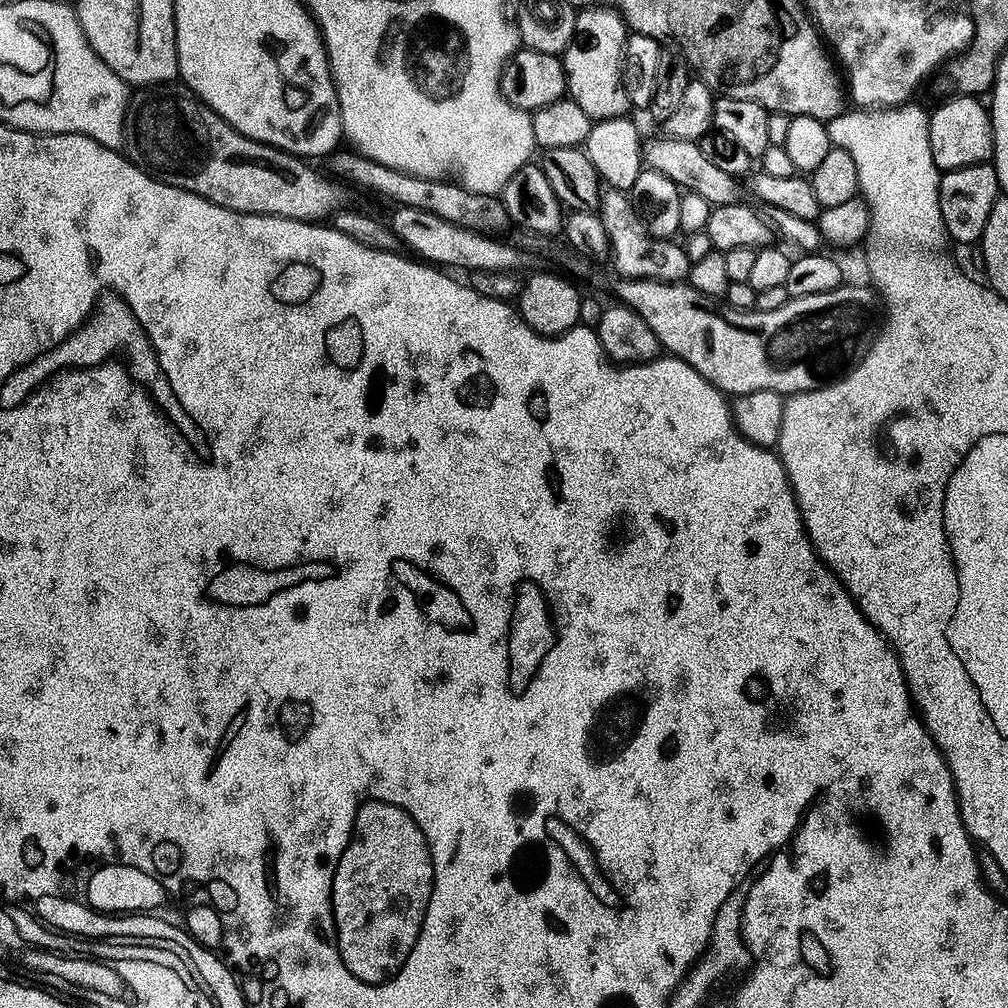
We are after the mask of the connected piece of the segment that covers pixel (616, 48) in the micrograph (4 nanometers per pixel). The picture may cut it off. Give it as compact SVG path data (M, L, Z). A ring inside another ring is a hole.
M611 6L577 11L576 34L562 53L564 73L568 79L567 95L586 110L593 122L629 115L628 95L622 86L620 73L620 59L624 57L624 43L629 31L623 16Z

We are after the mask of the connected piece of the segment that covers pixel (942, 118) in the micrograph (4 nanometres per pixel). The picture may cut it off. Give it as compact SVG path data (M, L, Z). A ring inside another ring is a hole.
M954 96L945 99L940 102L940 105L936 109L931 109L930 115L928 117L928 133L930 134L930 150L934 154L934 162L937 168L940 169L941 173L949 172L950 170L958 170L959 168L965 168L966 166L974 166L975 164L987 164L993 159L996 147L994 146L994 134L992 133L992 118L987 107L984 108L980 105L981 101L974 96Z

